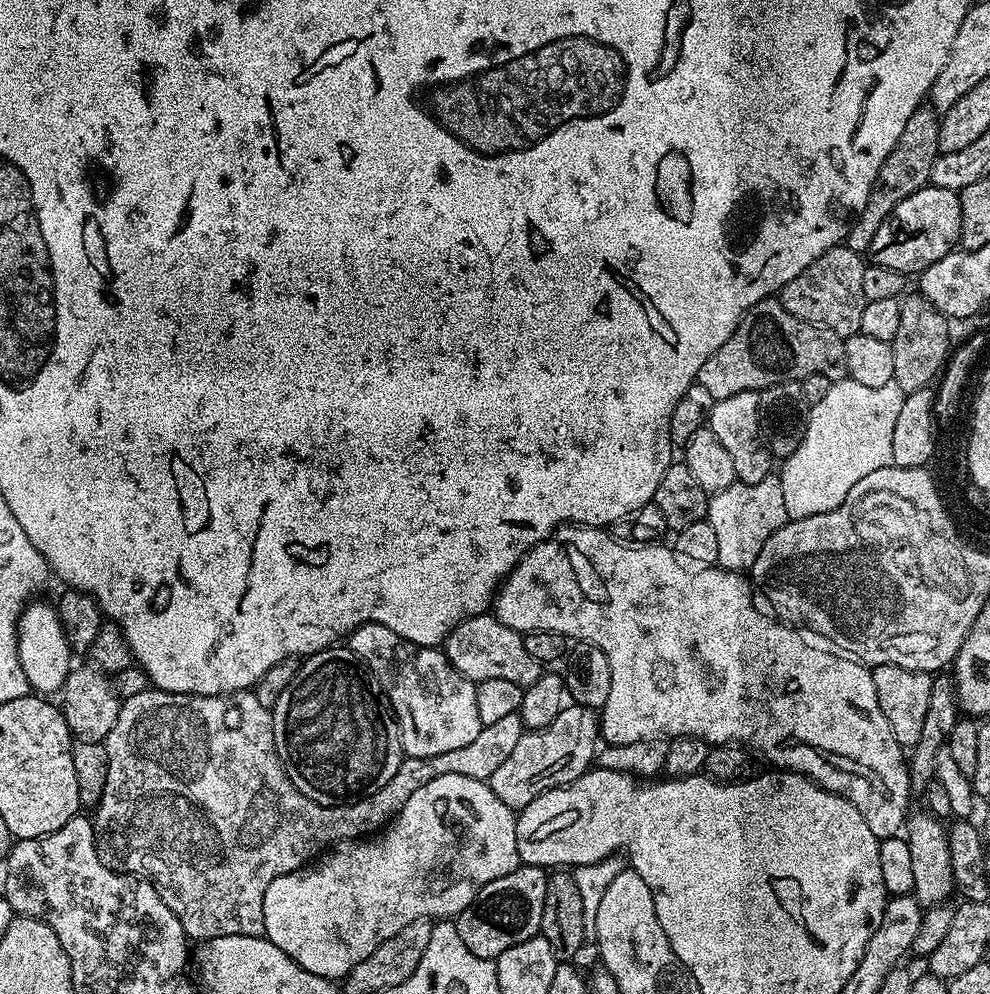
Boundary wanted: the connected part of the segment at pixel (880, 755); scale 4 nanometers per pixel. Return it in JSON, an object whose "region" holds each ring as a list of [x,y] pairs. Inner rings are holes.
{"region":[[[561,526],[547,536],[540,544],[536,544],[522,559],[519,564],[513,566],[511,572],[508,573],[503,584],[500,585],[494,597],[494,615],[496,619],[501,620],[506,626],[510,626],[518,633],[537,632],[538,630],[550,630],[562,634],[569,641],[583,642],[585,644],[593,644],[598,646],[598,650],[602,650],[602,654],[606,654],[606,658],[610,662],[610,698],[604,704],[602,711],[599,713],[598,719],[600,721],[599,735],[602,737],[605,745],[609,744],[629,744],[630,742],[638,742],[639,740],[654,740],[657,738],[675,738],[677,736],[693,736],[699,740],[706,741],[709,746],[732,746],[740,745],[747,746],[753,753],[761,752],[766,759],[769,760],[769,765],[775,766],[780,770],[787,770],[790,772],[799,772],[800,775],[808,777],[809,780],[825,788],[828,792],[837,792],[842,798],[850,801],[858,810],[858,814],[862,814],[862,818],[866,818],[866,826],[870,826],[870,830],[874,830],[874,834],[878,838],[886,836],[897,835],[905,827],[906,821],[910,815],[910,807],[908,808],[908,796],[910,797],[910,777],[908,775],[909,761],[906,759],[905,749],[898,742],[898,738],[894,738],[894,730],[890,730],[890,722],[886,722],[886,714],[882,714],[882,710],[878,706],[878,694],[874,690],[874,678],[871,671],[865,665],[861,664],[859,660],[847,655],[837,654],[835,651],[823,652],[820,648],[815,648],[812,644],[807,644],[802,637],[799,636],[795,627],[789,626],[787,623],[779,622],[775,624],[768,616],[763,616],[758,609],[752,605],[752,591],[754,592],[753,585],[741,573],[729,572],[726,568],[719,566],[700,566],[695,570],[697,572],[687,572],[683,568],[685,565],[678,559],[677,553],[671,547],[663,548],[663,543],[657,542],[654,544],[620,544],[616,539],[611,536],[604,528],[589,528],[587,526]],[[708,668],[712,672],[716,672],[716,676],[721,680],[724,685],[721,686],[717,692],[711,692],[708,689]]]}

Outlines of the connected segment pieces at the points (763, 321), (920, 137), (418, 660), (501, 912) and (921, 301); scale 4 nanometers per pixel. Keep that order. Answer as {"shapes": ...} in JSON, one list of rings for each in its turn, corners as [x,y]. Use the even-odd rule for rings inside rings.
{"shapes":[[[[769,298],[750,306],[750,310],[738,322],[734,334],[702,362],[702,370],[698,370],[696,383],[706,386],[706,391],[712,395],[713,401],[730,398],[743,392],[763,392],[765,388],[775,384],[799,382],[810,374],[822,374],[832,381],[843,380],[848,376],[846,366],[845,337],[834,334],[834,330],[826,330],[817,324],[806,322],[802,318],[794,318],[790,310],[781,306],[779,299]]],[[[921,106],[914,110],[914,114],[910,114],[898,142],[894,142],[894,150],[890,150],[886,162],[882,162],[882,170],[878,170],[878,178],[874,178],[874,186],[870,190],[866,205],[845,236],[845,247],[861,254],[867,253],[875,231],[896,208],[898,202],[918,190],[929,187],[932,173],[937,171],[938,161],[942,155],[938,142],[939,129],[940,116],[935,108]]],[[[381,624],[358,626],[346,637],[346,647],[368,666],[383,688],[400,726],[400,744],[404,747],[405,757],[426,758],[470,746],[485,727],[482,718],[478,718],[476,684],[454,670],[448,655],[439,647],[415,644],[394,634],[390,626]]],[[[521,866],[475,889],[471,897],[473,900],[461,907],[459,916],[454,920],[462,942],[466,942],[466,950],[483,960],[495,961],[502,950],[510,950],[510,946],[518,946],[518,942],[539,936],[542,910],[546,906],[548,877],[549,873],[545,869]]],[[[908,294],[900,300],[902,315],[899,320],[898,334],[894,334],[891,343],[894,354],[892,378],[905,394],[919,388],[929,387],[941,375],[950,356],[950,347],[948,348],[949,317],[940,313],[924,295],[915,295]]]]}

